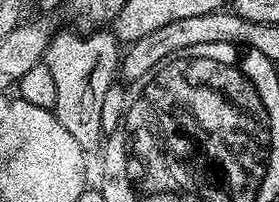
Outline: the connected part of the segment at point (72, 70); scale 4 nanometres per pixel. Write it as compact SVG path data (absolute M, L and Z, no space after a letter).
M96 29L88 34L92 35L75 35L72 31L60 31L56 35L55 32L49 38L42 62L54 77L57 121L85 153L92 153L106 135L102 129L102 97L114 86L122 51L111 30Z

